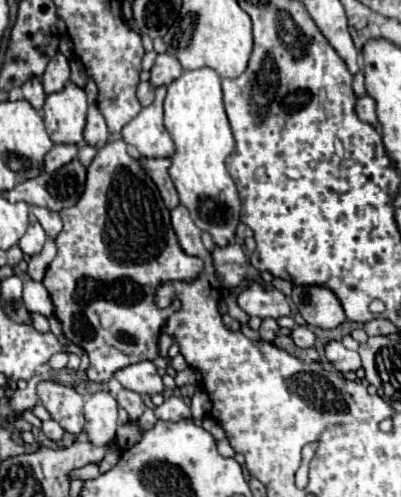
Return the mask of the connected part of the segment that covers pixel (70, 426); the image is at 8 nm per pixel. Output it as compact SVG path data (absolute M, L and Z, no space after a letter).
M42 381L38 385L38 397L42 405L50 411L52 419L62 425L64 431L78 435L84 427L82 417L82 405L84 397L76 393L74 389L54 383L54 381Z

